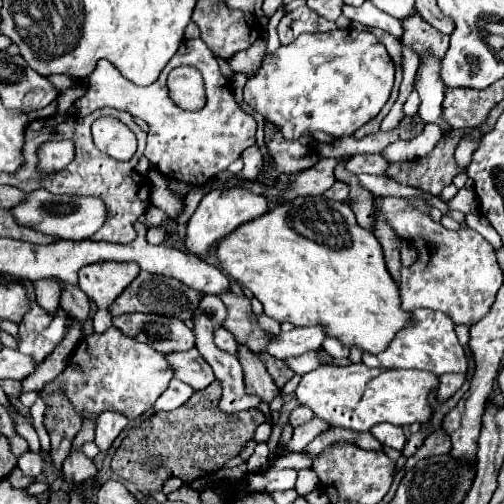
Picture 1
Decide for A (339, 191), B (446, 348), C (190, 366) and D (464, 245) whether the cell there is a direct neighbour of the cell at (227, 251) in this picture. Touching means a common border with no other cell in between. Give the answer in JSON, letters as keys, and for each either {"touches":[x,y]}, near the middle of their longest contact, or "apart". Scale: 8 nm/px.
{"A":{"touches":[330,198]},"B":{"touches":[391,339]},"C":"apart","D":{"touches":[399,300]}}

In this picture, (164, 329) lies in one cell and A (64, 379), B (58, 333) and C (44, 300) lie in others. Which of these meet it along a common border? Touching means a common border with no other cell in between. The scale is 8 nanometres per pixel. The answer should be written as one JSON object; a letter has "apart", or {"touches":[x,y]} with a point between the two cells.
{"A":{"touches":[138,339]},"B":"apart","C":"apart"}

